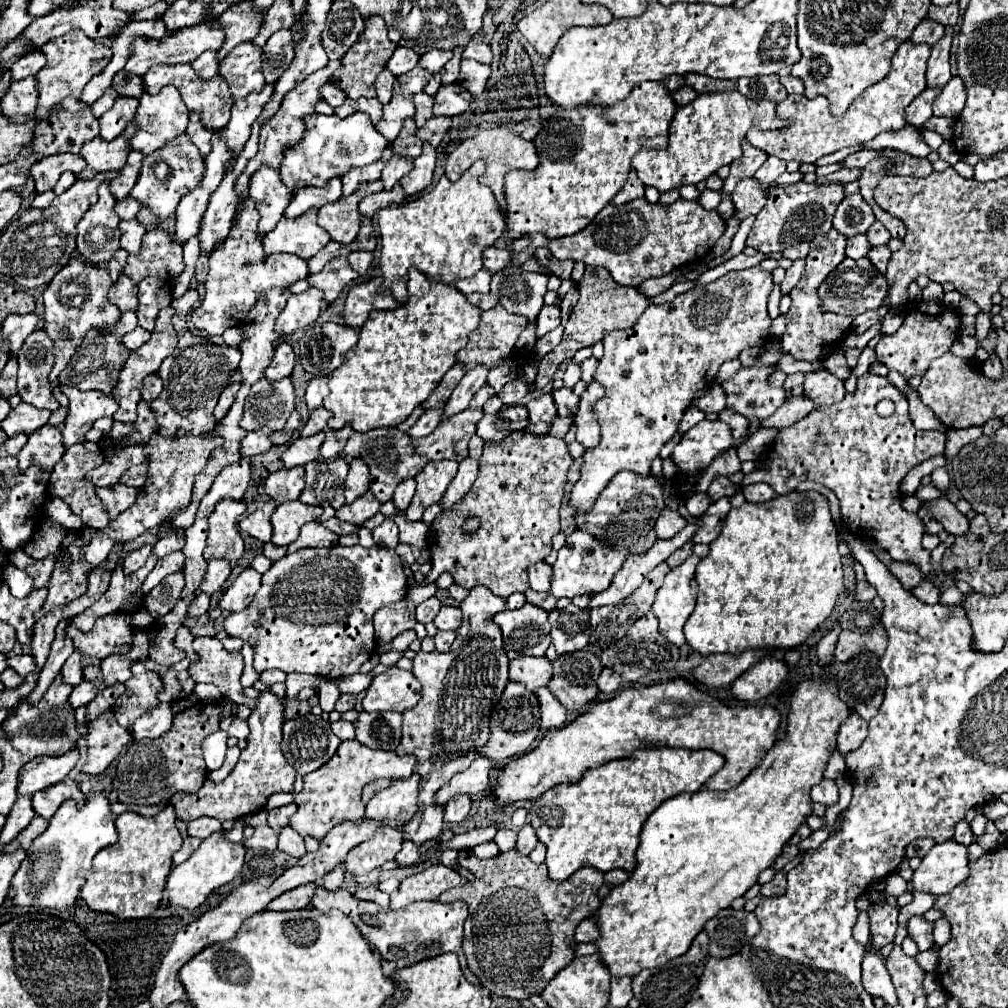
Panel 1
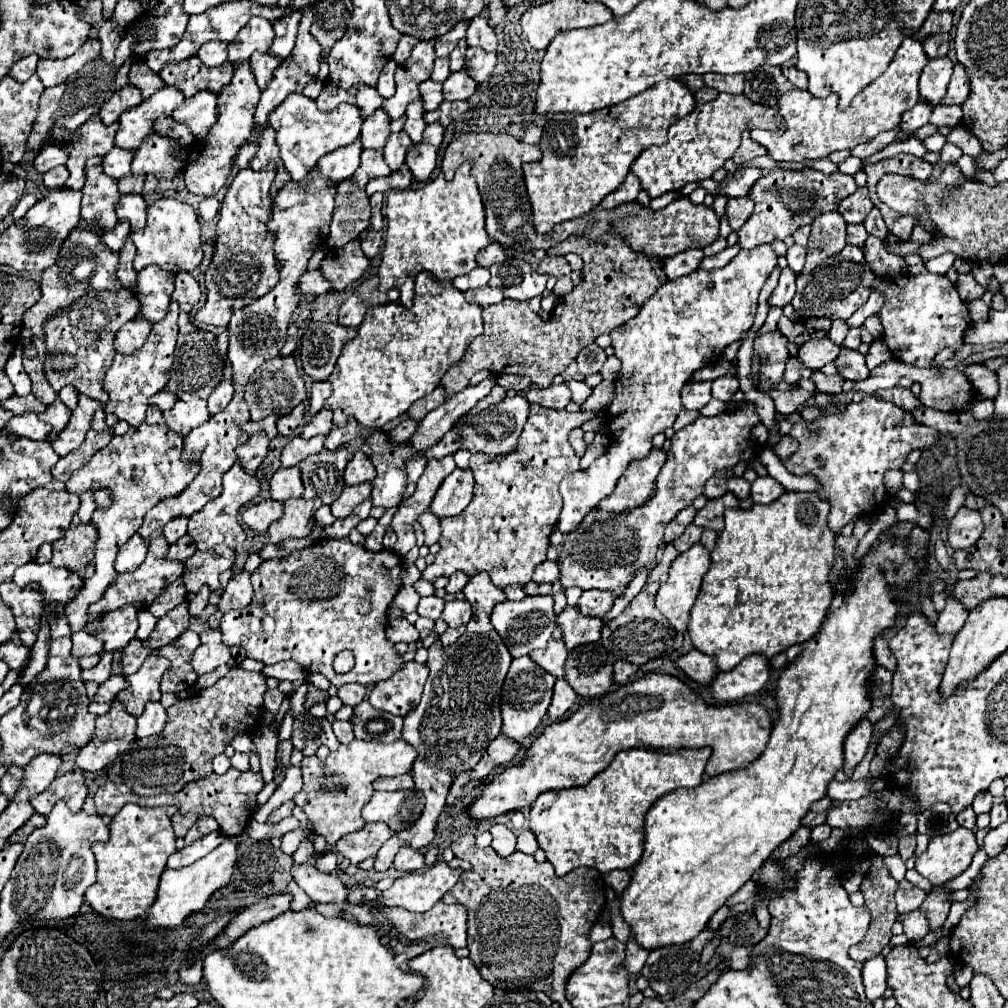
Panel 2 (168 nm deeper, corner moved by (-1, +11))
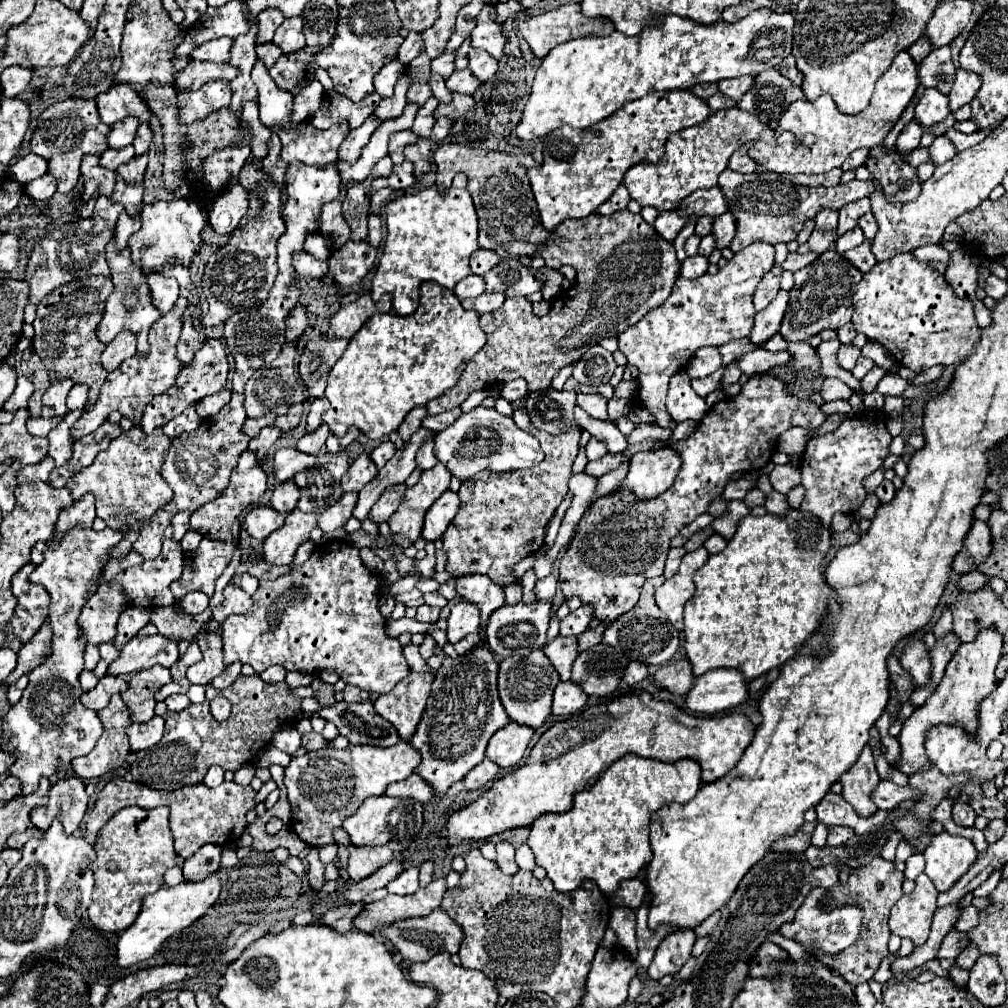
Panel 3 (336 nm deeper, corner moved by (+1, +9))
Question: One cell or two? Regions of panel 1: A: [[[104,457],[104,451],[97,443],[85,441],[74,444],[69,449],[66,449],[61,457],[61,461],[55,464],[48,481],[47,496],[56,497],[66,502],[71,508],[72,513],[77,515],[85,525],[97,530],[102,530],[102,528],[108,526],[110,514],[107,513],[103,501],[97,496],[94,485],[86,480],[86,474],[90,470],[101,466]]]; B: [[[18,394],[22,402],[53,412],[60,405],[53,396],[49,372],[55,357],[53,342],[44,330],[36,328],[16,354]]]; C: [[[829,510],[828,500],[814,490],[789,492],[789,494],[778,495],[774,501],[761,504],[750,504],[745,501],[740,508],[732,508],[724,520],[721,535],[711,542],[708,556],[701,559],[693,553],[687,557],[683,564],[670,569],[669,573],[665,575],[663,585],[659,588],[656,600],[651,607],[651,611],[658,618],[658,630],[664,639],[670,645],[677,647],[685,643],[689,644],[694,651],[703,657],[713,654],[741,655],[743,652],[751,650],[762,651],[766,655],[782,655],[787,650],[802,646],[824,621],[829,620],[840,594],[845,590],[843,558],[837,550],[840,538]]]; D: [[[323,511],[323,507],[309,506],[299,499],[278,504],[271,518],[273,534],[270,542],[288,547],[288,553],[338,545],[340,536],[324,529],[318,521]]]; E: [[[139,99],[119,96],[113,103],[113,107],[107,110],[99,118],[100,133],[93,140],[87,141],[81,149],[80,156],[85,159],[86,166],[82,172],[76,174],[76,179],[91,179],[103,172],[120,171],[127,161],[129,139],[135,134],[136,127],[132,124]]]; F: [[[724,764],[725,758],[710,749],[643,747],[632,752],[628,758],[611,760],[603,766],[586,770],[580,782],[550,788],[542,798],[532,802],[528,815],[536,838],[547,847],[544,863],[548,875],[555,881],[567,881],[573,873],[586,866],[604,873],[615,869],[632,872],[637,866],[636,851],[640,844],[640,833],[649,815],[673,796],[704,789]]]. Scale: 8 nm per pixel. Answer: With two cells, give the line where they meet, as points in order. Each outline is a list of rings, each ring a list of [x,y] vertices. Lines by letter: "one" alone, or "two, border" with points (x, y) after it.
A: one
B: one
C: two, border (702, 559), (696, 565), (694, 575), (697, 585), (695, 604), (682, 628), (686, 642)
D: two, border (317, 521), (307, 522), (299, 530), (298, 535), (288, 547)
E: two, border (131, 123), (118, 136), (110, 140), (98, 136)
F: one

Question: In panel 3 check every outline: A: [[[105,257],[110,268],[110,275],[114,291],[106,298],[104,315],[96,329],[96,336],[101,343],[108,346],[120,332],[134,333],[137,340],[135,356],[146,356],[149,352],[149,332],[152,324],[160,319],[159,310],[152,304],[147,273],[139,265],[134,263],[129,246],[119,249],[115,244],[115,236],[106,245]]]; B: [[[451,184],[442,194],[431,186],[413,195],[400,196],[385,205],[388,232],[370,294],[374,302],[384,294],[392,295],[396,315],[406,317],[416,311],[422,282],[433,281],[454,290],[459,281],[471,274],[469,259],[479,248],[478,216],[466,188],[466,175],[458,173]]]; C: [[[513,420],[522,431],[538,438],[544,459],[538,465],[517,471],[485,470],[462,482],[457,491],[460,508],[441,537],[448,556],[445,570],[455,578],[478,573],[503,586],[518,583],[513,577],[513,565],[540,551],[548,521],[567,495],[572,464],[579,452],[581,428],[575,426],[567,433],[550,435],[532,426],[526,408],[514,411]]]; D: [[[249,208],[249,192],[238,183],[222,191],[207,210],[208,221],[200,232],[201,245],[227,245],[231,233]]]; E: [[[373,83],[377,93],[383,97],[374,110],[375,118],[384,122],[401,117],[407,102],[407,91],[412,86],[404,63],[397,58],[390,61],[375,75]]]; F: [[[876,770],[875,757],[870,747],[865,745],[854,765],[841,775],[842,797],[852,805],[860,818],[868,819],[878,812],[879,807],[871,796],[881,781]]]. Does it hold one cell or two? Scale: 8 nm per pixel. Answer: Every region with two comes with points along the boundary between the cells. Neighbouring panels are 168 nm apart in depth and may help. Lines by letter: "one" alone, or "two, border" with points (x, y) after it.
A: one
B: one
C: one
D: two, border (209, 221), (209, 224), (217, 232), (230, 235)
E: two, border (404, 71), (395, 81), (393, 93), (389, 97), (383, 98)
F: one

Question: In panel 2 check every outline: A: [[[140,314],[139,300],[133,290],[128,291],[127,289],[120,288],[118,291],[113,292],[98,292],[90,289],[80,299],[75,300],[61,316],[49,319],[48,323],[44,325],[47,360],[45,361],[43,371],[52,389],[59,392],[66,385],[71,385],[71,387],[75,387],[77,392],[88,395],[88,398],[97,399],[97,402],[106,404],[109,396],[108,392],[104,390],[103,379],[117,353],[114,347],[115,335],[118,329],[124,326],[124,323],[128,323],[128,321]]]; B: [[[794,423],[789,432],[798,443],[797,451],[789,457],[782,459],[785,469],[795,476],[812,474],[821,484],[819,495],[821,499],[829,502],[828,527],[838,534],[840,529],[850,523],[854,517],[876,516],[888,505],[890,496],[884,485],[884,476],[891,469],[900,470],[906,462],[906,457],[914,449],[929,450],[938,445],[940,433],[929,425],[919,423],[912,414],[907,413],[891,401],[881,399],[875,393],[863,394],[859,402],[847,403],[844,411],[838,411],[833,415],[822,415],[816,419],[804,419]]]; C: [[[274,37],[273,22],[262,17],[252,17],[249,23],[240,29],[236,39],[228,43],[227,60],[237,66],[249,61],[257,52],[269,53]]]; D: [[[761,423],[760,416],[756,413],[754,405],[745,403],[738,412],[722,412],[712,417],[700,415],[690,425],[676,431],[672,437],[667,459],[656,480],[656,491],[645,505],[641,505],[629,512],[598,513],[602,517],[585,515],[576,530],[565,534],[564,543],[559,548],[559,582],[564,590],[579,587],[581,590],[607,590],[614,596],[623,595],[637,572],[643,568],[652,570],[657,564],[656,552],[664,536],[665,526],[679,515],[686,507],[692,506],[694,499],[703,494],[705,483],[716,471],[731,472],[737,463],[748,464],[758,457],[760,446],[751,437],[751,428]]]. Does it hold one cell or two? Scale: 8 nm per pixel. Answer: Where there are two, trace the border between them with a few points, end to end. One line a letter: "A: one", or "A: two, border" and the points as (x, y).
A: one
B: one
C: one
D: one

